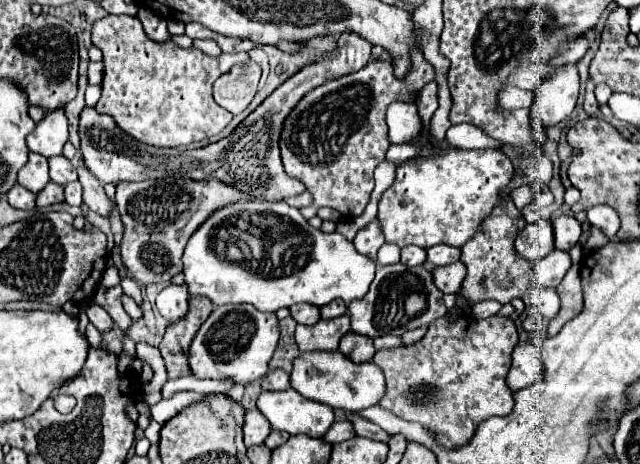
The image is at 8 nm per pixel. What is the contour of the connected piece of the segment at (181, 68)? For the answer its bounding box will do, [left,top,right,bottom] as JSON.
[93,16,249,148]

